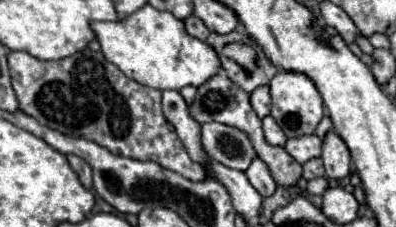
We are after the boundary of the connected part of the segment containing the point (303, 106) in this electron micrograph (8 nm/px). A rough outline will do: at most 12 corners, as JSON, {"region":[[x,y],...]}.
{"region":[[307,75],[269,81],[271,117],[287,137],[315,133],[323,99]]}

